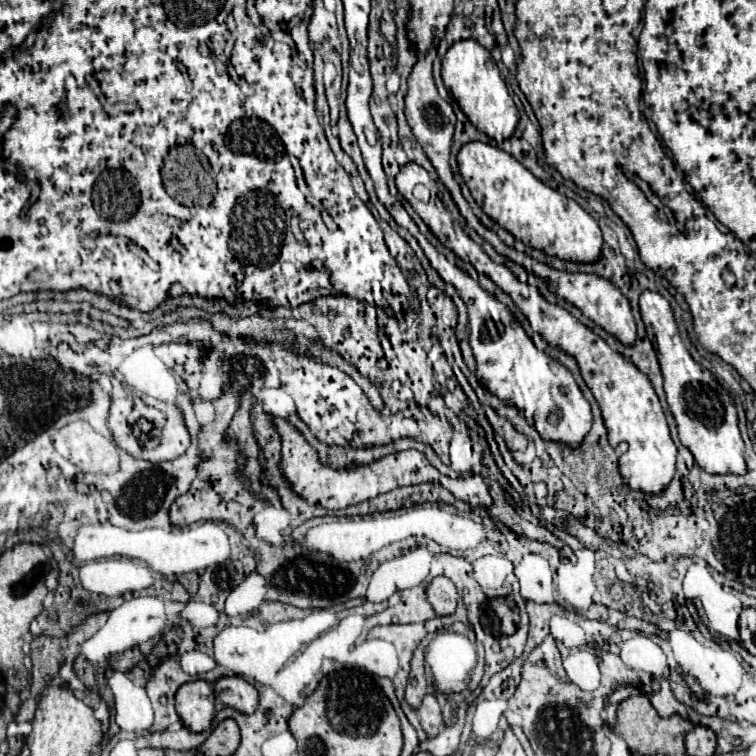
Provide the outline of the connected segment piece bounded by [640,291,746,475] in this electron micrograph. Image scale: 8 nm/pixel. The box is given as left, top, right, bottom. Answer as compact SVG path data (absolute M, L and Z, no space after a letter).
M644 291L640 295L640 313L646 325L646 333L656 347L656 355L660 361L662 377L664 377L664 391L668 407L678 425L680 443L690 449L694 461L712 475L744 475L744 441L738 431L738 417L736 407L728 391L706 371L700 367L688 353L678 333L670 303L656 291Z

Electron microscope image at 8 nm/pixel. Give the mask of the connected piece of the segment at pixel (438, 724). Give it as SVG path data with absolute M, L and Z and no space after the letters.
M434 695L424 697L424 701L422 701L420 709L418 709L418 717L420 717L422 729L426 731L428 737L436 737L436 733L440 733L440 729L444 727L440 705L438 705Z

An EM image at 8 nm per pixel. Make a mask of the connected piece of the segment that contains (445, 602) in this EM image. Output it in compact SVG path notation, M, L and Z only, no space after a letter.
M434 577L426 589L428 601L438 615L452 615L458 601L458 591L446 577Z

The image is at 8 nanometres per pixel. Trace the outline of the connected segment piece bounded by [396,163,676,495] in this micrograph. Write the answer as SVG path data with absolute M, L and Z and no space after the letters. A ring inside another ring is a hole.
M408 163L400 169L396 175L396 187L400 195L412 205L412 209L422 217L422 221L430 227L430 231L440 239L444 247L448 247L452 253L456 253L462 261L468 261L478 273L484 273L490 277L504 293L508 293L516 307L522 311L522 315L530 321L530 327L552 347L562 349L564 353L572 355L580 367L582 379L590 387L590 391L596 397L596 403L600 405L604 425L608 429L608 441L612 447L620 447L626 443L626 451L620 453L618 467L620 475L626 481L626 485L634 491L644 491L644 493L654 493L660 495L672 481L676 471L676 445L670 437L668 423L662 411L662 405L644 373L640 373L630 361L626 361L622 355L614 353L606 341L596 337L588 327L578 323L566 309L562 309L556 303L548 303L536 287L526 287L520 283L512 271L504 265L496 265L450 217L448 209L442 205L438 197L438 187L436 183L428 177L426 169ZM424 185L430 191L430 199L424 203L414 197L414 187Z

